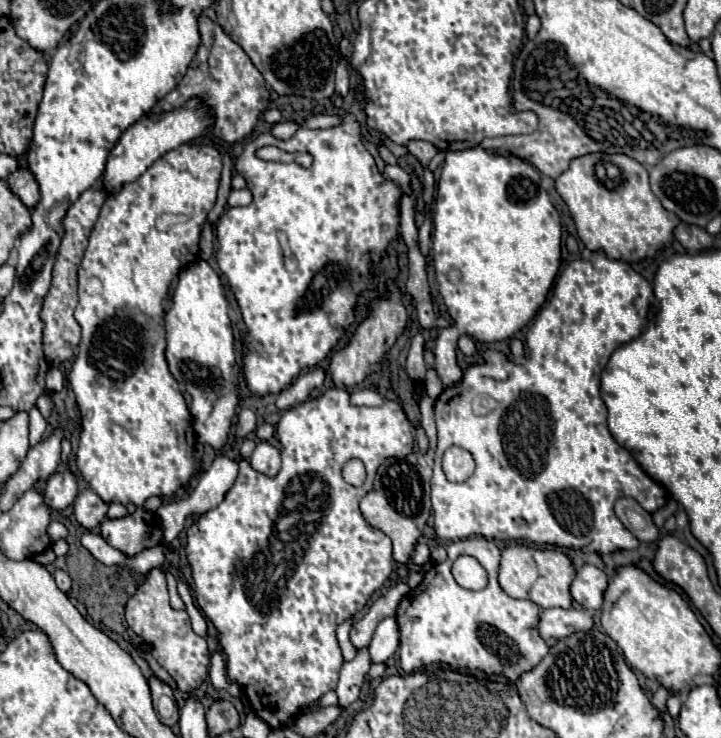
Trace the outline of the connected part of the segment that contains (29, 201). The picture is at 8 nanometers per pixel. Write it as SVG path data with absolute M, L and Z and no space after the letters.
M18 168L16 172L12 172L12 174L6 178L6 182L8 182L10 190L12 190L28 208L32 208L32 206L38 202L38 198L40 198L40 194L38 194L38 184L36 184L36 180L34 180L34 176L32 176L32 172L30 172L28 168Z

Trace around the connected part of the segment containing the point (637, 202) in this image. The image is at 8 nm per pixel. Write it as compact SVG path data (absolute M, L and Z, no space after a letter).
M586 154L570 162L570 168L556 180L556 192L568 204L570 214L576 222L578 238L592 252L602 250L610 260L622 262L640 262L654 256L660 248L670 246L674 240L674 228L680 224L680 218L674 212L668 212L660 200L652 194L646 168L624 154Z

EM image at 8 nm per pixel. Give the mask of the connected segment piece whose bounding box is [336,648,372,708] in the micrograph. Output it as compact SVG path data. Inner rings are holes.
M360 648L352 662L342 664L340 682L338 682L338 688L336 688L340 706L346 708L348 704L352 704L358 698L358 694L362 690L362 684L368 676L370 664L372 662L370 662L370 656L368 656L368 648Z

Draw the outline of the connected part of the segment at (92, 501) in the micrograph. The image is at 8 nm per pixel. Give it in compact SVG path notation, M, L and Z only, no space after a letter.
M88 486L78 494L74 502L76 520L88 530L96 528L106 518L106 512L108 512L108 504L98 494L94 494Z

